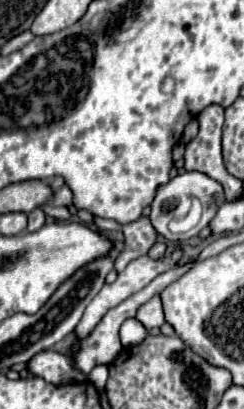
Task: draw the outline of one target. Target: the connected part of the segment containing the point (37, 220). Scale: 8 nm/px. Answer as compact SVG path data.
M37 208L28 216L27 229L31 232L37 231L44 225L45 221L46 215L41 208Z

